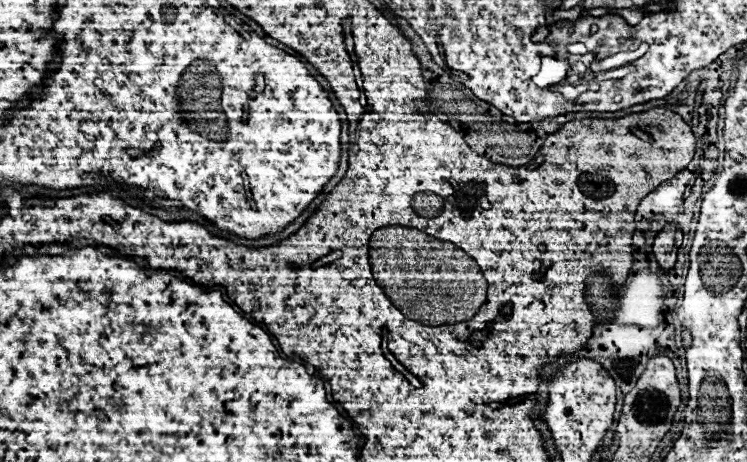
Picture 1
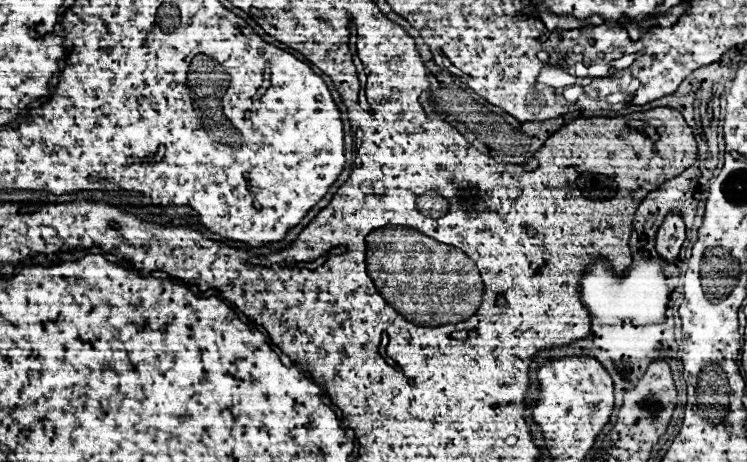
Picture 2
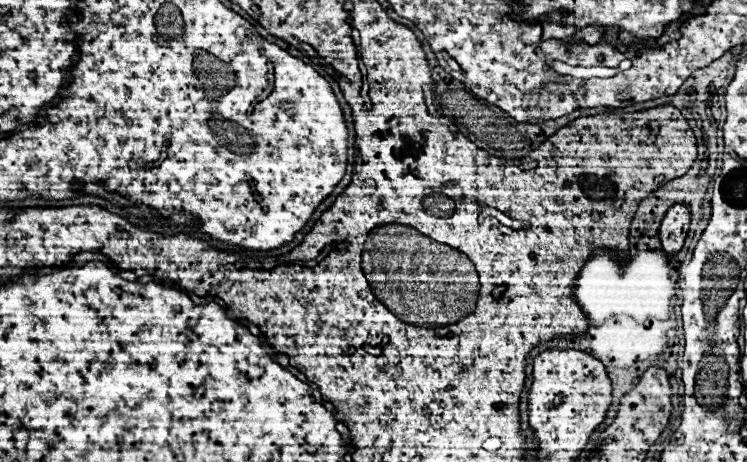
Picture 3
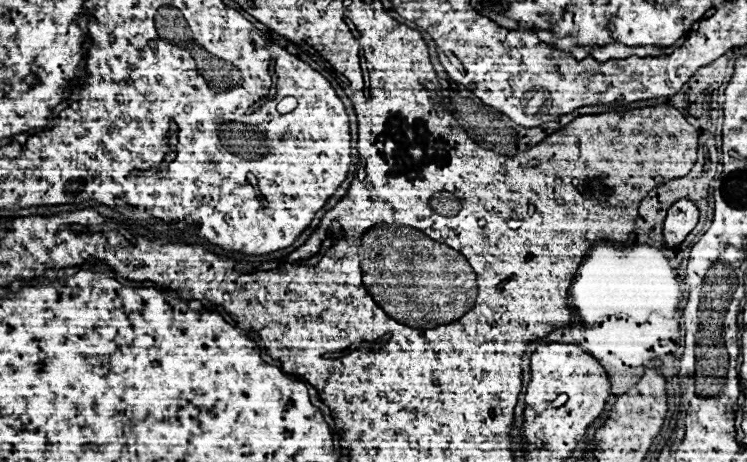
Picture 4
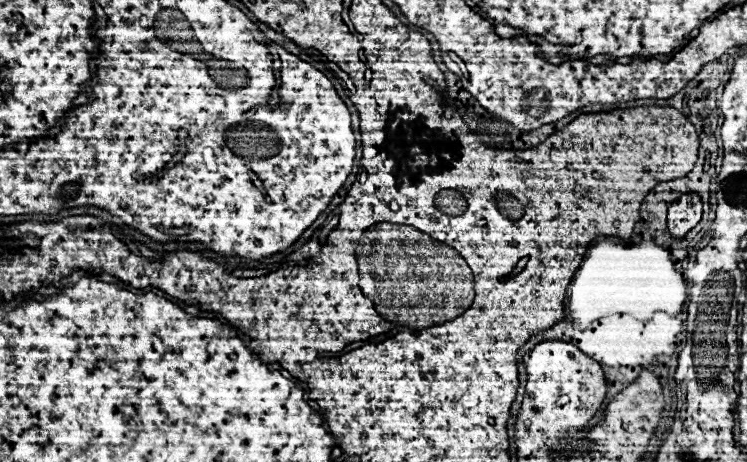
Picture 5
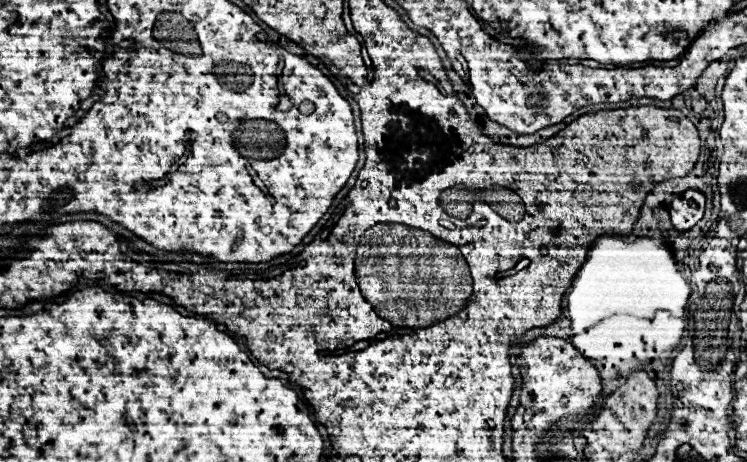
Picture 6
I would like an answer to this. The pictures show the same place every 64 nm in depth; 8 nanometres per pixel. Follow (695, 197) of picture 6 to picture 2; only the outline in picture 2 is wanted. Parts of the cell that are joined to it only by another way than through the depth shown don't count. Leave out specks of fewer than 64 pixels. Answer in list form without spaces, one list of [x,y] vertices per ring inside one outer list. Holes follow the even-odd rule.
[[[670,214],[656,234],[656,252],[658,256],[672,264],[678,258],[682,242],[686,238],[686,226],[678,214]]]

